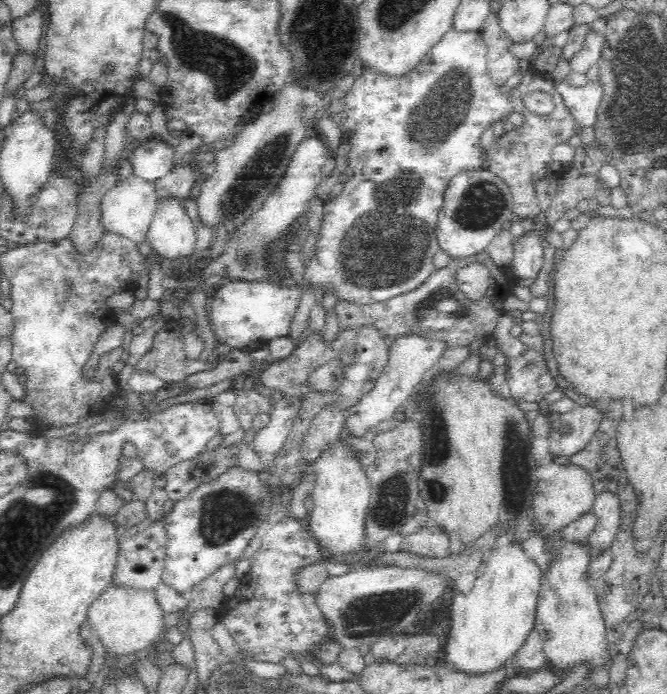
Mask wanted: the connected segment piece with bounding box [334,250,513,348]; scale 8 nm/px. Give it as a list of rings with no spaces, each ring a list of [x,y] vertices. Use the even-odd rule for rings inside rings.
[[[484,250],[462,258],[451,258],[446,267],[432,273],[424,284],[413,291],[372,304],[356,304],[340,299],[334,309],[341,328],[356,328],[362,324],[373,324],[386,339],[398,336],[398,334],[414,333],[443,340],[448,348],[458,347],[458,345],[464,347],[470,345],[477,336],[481,336],[482,340],[491,336],[497,327],[498,318],[505,312],[503,309],[504,298],[510,295],[510,292],[512,293],[513,289],[504,274],[504,269],[502,270],[502,267],[499,267]],[[472,262],[485,264],[489,268],[491,276],[485,296],[476,302],[465,297],[456,280],[458,269],[468,266]]]

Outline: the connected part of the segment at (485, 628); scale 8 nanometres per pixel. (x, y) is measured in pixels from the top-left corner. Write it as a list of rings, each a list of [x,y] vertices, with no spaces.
[[[511,538],[500,540],[484,558],[484,564],[486,564],[484,574],[476,578],[474,586],[468,594],[451,590],[447,598],[448,603],[451,603],[450,608],[452,608],[452,626],[446,636],[446,646],[444,646],[443,652],[445,660],[447,664],[455,664],[458,670],[474,674],[500,668],[526,642],[531,630],[535,628],[536,602],[543,574],[535,560],[528,559],[524,553],[522,542],[515,542]]]

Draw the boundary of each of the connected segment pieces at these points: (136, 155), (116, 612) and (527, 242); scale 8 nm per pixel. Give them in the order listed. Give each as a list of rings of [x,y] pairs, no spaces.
[[[154,136],[132,149],[127,158],[132,164],[133,174],[155,182],[174,168],[175,151],[164,140]]]
[[[112,583],[91,604],[87,619],[105,652],[145,654],[149,653],[155,642],[164,636],[164,614],[154,590]]]
[[[534,231],[524,232],[524,235],[514,241],[513,266],[514,276],[522,286],[532,286],[542,268],[543,250],[539,235]]]

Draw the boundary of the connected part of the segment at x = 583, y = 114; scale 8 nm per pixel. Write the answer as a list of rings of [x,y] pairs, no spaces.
[[[597,80],[588,81],[583,86],[574,87],[567,82],[555,84],[556,90],[562,95],[569,116],[581,128],[594,126],[597,119],[598,105],[604,94],[604,87]]]

